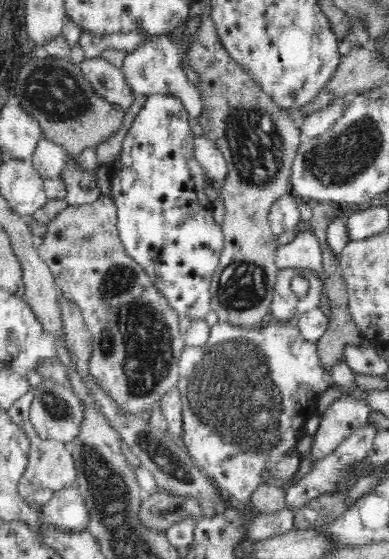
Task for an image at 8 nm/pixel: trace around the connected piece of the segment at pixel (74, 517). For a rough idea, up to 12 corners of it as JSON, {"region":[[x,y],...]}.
{"region":[[75,483],[42,505],[46,521],[81,529],[89,510]]}

